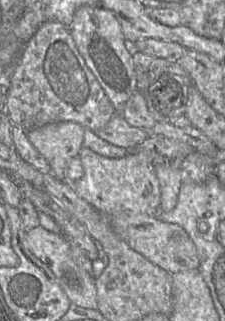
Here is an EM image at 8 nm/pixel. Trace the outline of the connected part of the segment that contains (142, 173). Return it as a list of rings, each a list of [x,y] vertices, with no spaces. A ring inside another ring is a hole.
[[[82,147],[78,157],[84,175],[71,183],[77,195],[103,215],[130,211],[154,216],[159,211],[160,188],[152,157],[145,154],[127,154],[122,158],[107,158]]]

